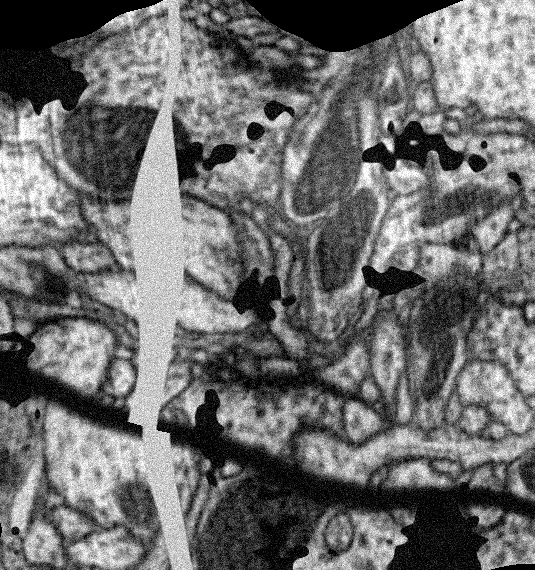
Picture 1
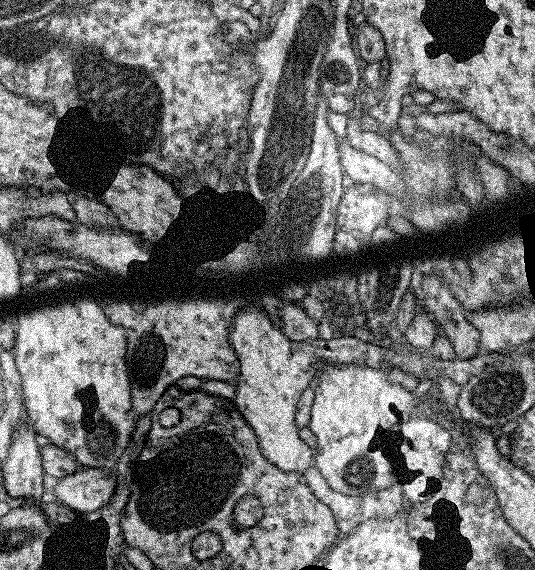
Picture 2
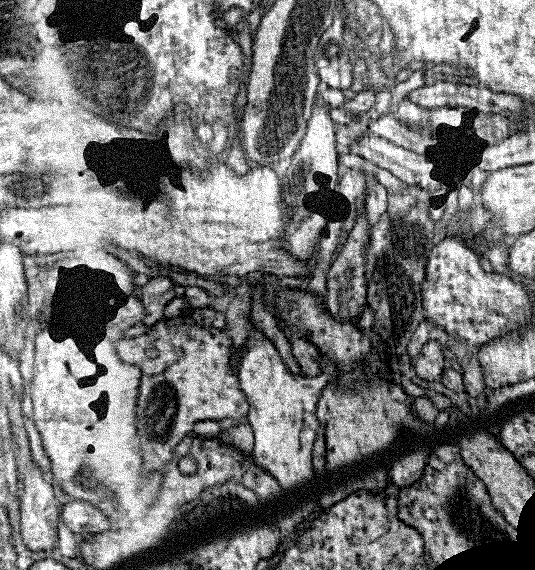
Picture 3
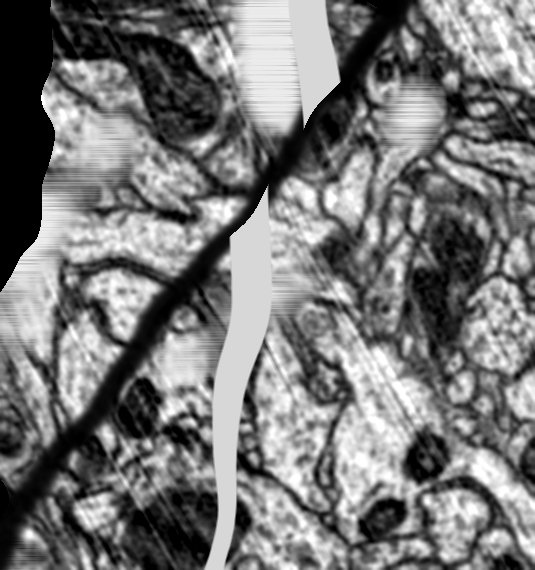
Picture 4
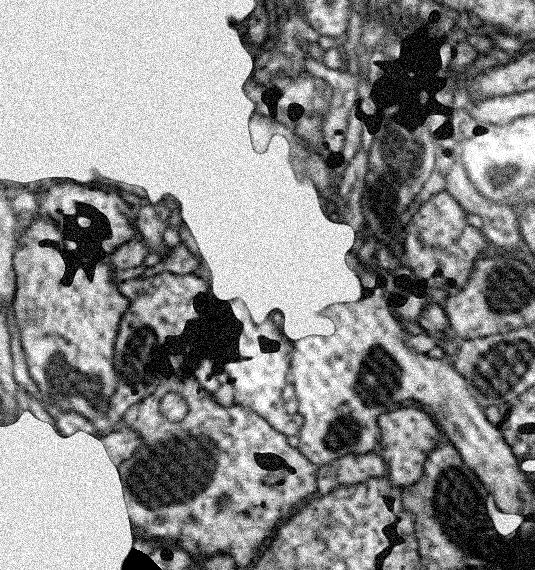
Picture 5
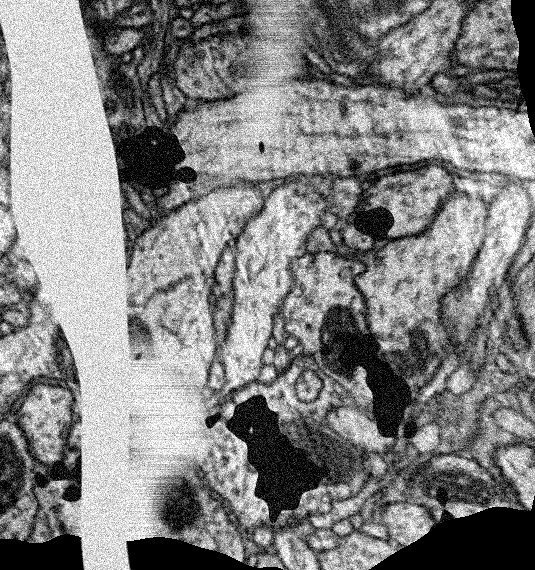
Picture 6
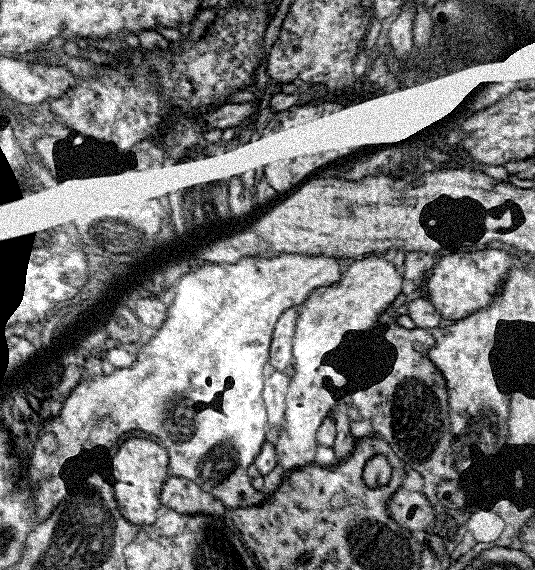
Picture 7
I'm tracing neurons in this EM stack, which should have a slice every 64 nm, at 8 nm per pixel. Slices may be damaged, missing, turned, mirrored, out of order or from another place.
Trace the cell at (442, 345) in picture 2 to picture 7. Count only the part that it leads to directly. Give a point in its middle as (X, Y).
(123, 326)

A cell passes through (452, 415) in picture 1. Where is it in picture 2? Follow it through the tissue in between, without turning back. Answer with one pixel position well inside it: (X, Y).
(408, 306)

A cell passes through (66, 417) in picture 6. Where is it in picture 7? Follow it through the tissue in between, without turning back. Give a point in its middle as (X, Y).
(140, 468)

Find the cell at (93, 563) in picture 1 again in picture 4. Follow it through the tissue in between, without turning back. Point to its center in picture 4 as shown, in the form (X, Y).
(90, 512)

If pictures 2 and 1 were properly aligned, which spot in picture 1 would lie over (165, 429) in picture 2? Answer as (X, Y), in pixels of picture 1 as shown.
(227, 479)

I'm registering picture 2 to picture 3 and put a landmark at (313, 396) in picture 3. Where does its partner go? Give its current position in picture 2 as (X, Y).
(300, 358)

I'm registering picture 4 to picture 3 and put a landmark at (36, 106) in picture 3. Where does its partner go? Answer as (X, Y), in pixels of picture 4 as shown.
(87, 108)

